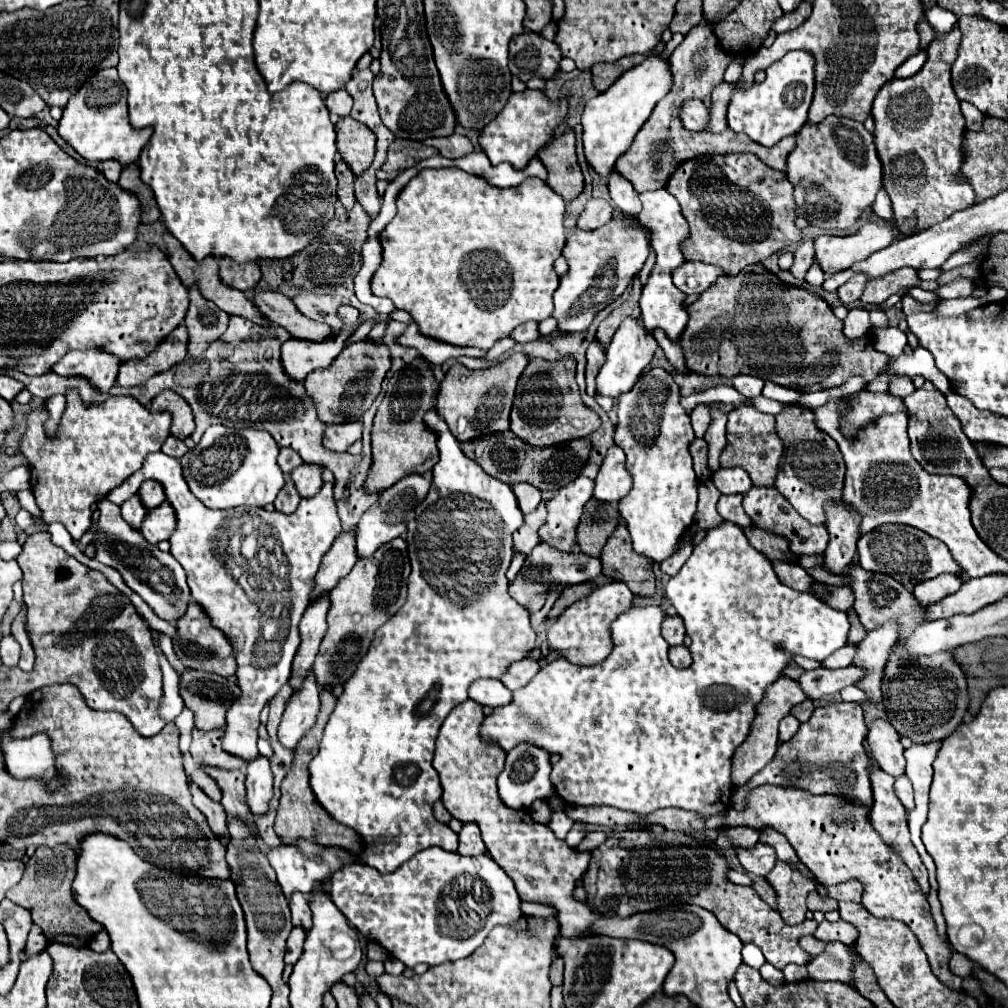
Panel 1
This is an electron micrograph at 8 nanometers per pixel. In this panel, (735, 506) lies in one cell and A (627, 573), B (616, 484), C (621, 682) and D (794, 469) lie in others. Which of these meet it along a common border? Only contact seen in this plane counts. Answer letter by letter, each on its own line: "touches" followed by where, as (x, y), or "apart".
A: apart
B: apart
C: touches (734, 524)
D: apart

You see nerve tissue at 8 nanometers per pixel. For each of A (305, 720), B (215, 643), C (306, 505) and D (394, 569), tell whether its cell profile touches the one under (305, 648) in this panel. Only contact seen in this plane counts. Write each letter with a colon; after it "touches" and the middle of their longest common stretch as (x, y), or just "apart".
A: touches (302, 681)
B: apart
C: touches (299, 642)
D: touches (324, 631)

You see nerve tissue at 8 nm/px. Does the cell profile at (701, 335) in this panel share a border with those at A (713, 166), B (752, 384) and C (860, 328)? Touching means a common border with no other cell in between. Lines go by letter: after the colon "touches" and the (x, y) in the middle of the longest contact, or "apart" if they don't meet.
A: touches (736, 274)
B: touches (748, 375)
C: touches (844, 333)

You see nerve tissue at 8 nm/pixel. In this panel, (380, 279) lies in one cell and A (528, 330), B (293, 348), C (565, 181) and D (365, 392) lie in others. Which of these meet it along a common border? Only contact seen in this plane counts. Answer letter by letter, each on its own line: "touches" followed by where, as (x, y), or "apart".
A: touches (522, 323)
B: apart
C: touches (554, 191)
D: apart

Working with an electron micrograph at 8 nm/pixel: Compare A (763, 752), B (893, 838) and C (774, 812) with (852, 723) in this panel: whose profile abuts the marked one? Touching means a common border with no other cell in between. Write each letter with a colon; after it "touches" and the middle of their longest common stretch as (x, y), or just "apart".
A: touches (772, 757)
B: touches (871, 784)
C: touches (821, 793)

